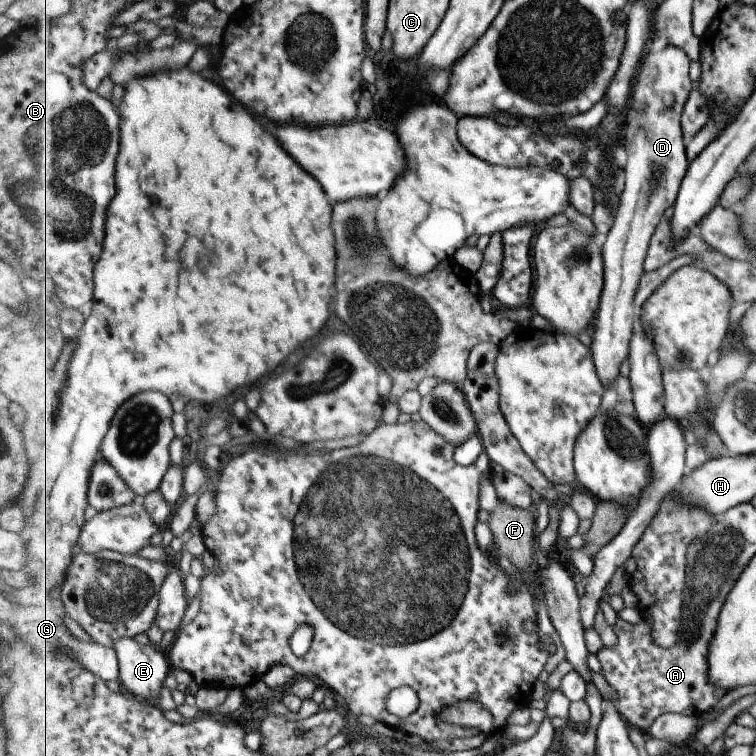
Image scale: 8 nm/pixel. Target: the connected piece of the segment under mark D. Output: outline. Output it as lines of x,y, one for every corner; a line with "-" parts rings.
667,43
661,51
647,54
636,75
635,88
633,88
635,94
629,102
633,110
623,112
627,116
627,122
624,124
624,148
628,158
623,169
622,201
615,212
615,224
602,246
604,263
606,264
606,287
603,290
598,317
595,318
591,329
592,343
590,348
604,388
611,386
619,378
623,362
630,358
631,336
634,334
635,322
642,317
642,308
635,306
635,294
637,294
641,276
645,274
647,254
667,208
671,208
678,201
683,178
686,178
690,169
690,163
687,160
686,139
682,130
682,113
686,109
687,102
690,101
694,88
694,83
690,78
691,66
691,58
687,52
682,47
673,46
673,44

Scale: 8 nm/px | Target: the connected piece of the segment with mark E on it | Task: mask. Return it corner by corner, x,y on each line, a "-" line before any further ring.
135,637
121,638
115,650
120,664
119,681
127,690
145,700
161,698
165,678
173,671
165,654
152,643
142,644

